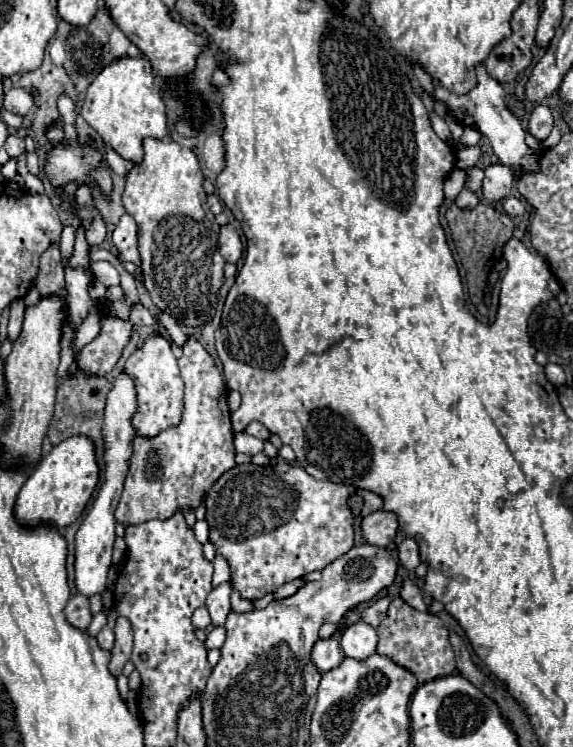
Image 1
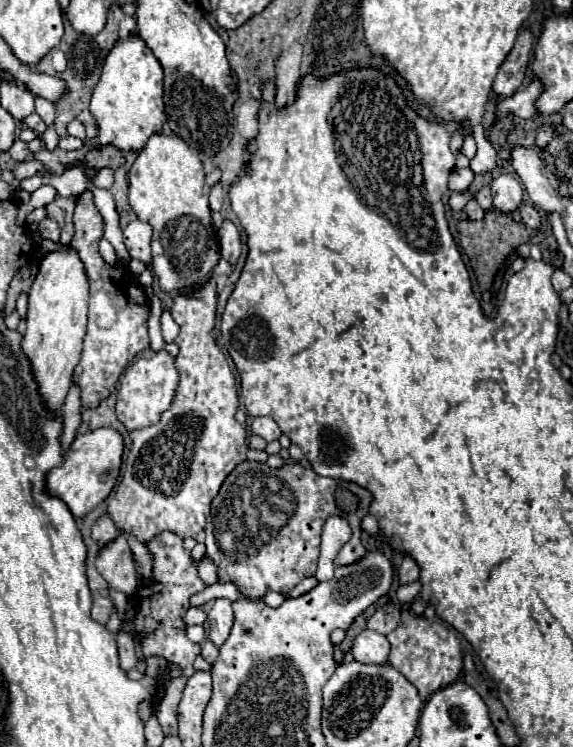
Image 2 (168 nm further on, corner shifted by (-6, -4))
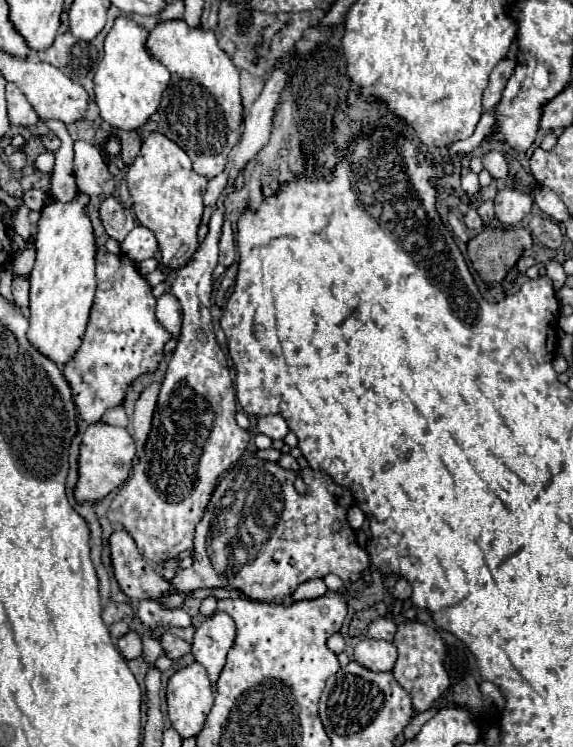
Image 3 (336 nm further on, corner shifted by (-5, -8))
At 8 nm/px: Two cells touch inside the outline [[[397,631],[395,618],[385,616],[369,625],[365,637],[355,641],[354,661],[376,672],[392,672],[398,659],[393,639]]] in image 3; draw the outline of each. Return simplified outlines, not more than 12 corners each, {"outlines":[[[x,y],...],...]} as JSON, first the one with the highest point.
{"outlines":[[[378,618],[366,635],[393,642],[397,631],[395,618]],[[365,635],[352,659],[369,671],[392,672],[398,652],[392,642]]]}

